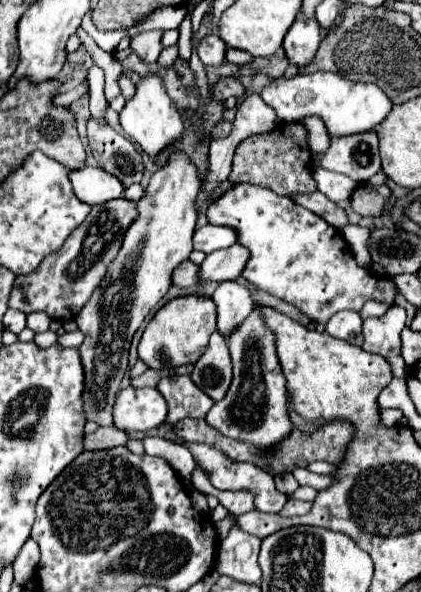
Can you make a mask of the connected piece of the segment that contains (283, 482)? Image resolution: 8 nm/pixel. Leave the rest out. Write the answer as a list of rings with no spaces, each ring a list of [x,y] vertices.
[[[288,472],[288,474],[276,474],[274,480],[276,480],[276,486],[278,486],[278,490],[280,490],[282,494],[292,496],[294,490],[298,488],[298,482],[294,480],[294,476],[292,476],[290,472]]]

